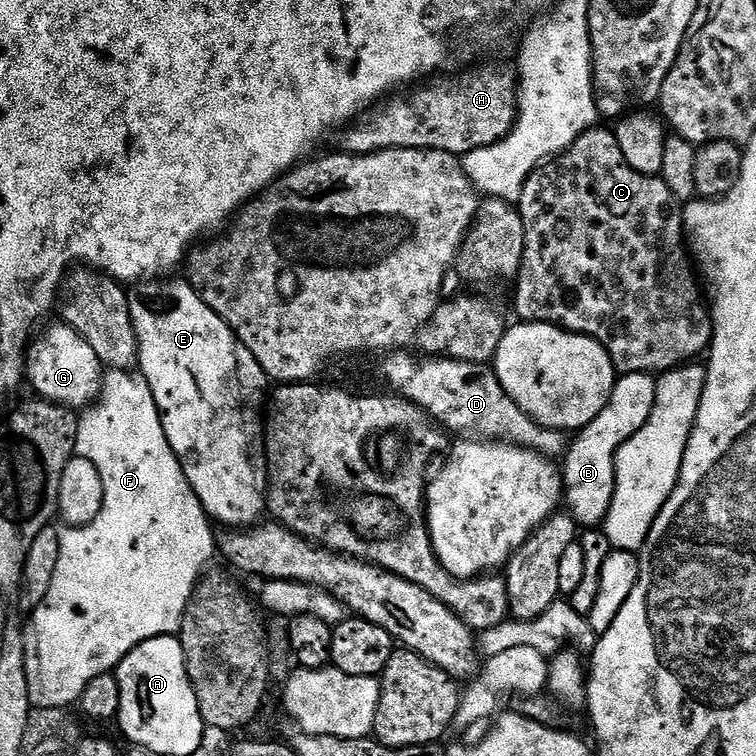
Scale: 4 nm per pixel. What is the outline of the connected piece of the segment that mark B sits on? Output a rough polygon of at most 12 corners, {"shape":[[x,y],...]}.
{"shape":[[629,372],[567,449],[562,488],[577,525],[600,526],[615,491],[608,424],[639,426],[655,375]]}

